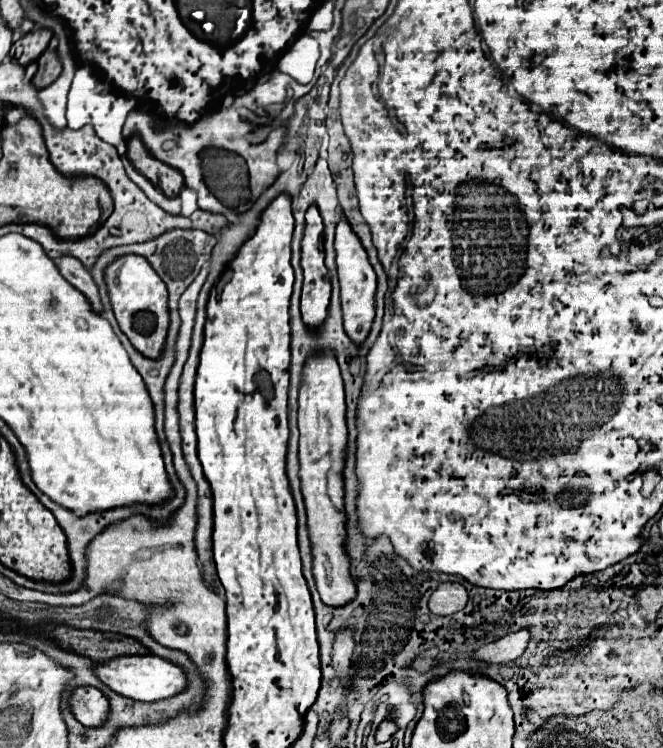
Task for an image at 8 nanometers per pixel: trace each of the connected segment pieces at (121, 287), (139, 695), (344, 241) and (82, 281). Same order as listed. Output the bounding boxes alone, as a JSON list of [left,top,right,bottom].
[[104,254,168,358],[94,654,188,702],[336,214,376,344],[58,254,102,312]]

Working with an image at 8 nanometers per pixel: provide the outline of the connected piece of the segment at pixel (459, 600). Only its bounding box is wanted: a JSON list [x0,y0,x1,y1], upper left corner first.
[428,582,468,614]

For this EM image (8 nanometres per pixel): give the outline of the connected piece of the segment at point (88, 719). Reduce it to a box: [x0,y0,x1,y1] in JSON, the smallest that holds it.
[70,686,108,728]

